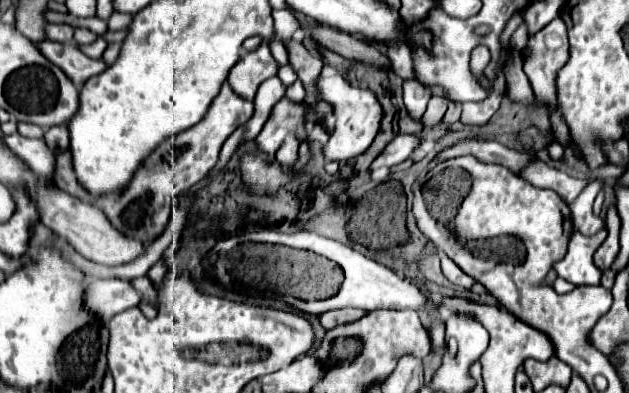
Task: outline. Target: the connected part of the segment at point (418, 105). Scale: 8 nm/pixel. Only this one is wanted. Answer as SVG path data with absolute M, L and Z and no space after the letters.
M403 80L403 100L405 100L405 106L407 106L409 114L415 120L421 120L421 116L425 114L429 98L431 98L431 92L421 82Z

